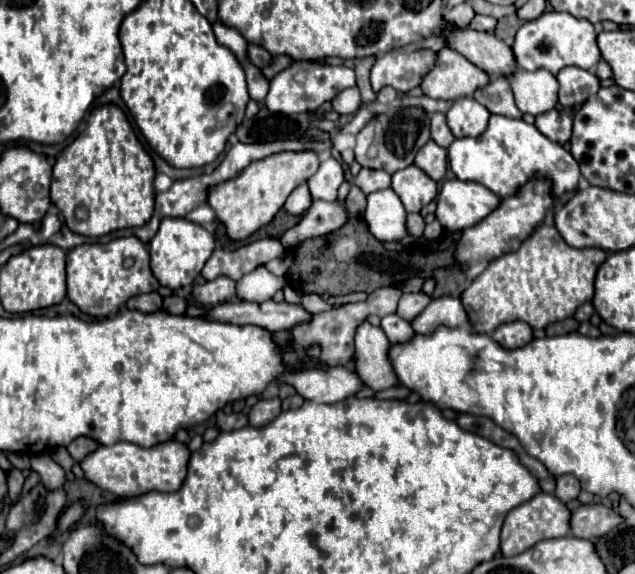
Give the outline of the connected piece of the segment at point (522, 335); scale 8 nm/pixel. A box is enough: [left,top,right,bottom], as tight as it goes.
[492,322,532,350]

